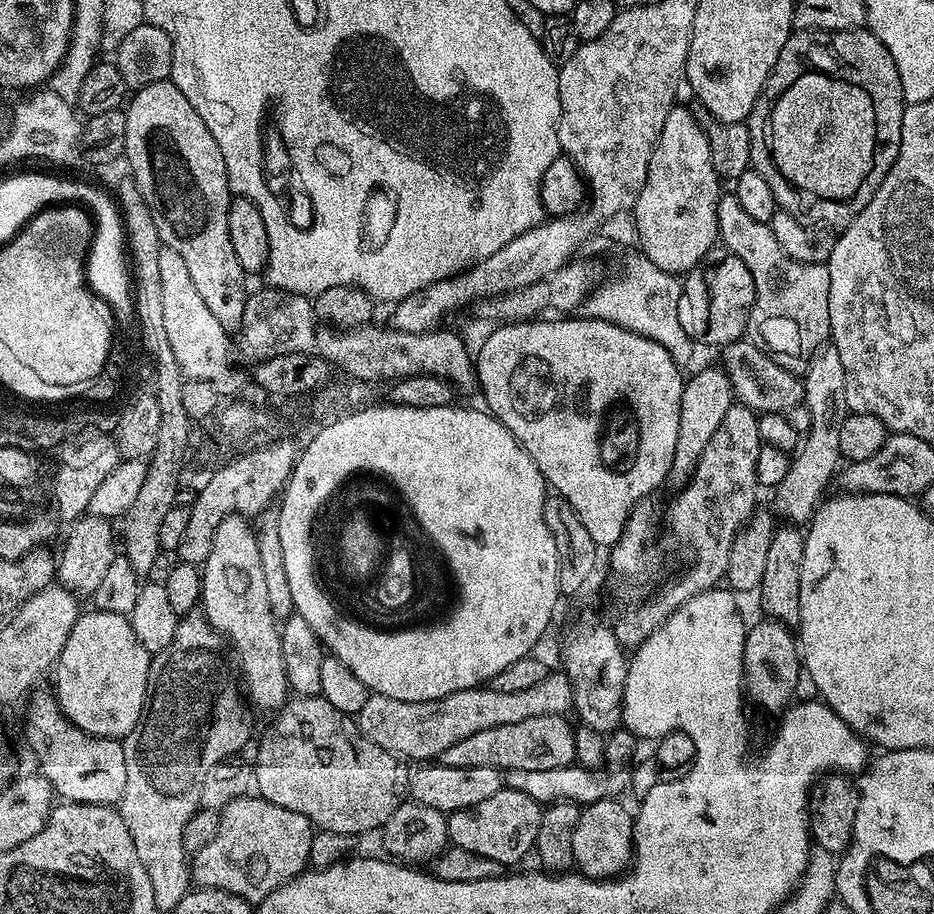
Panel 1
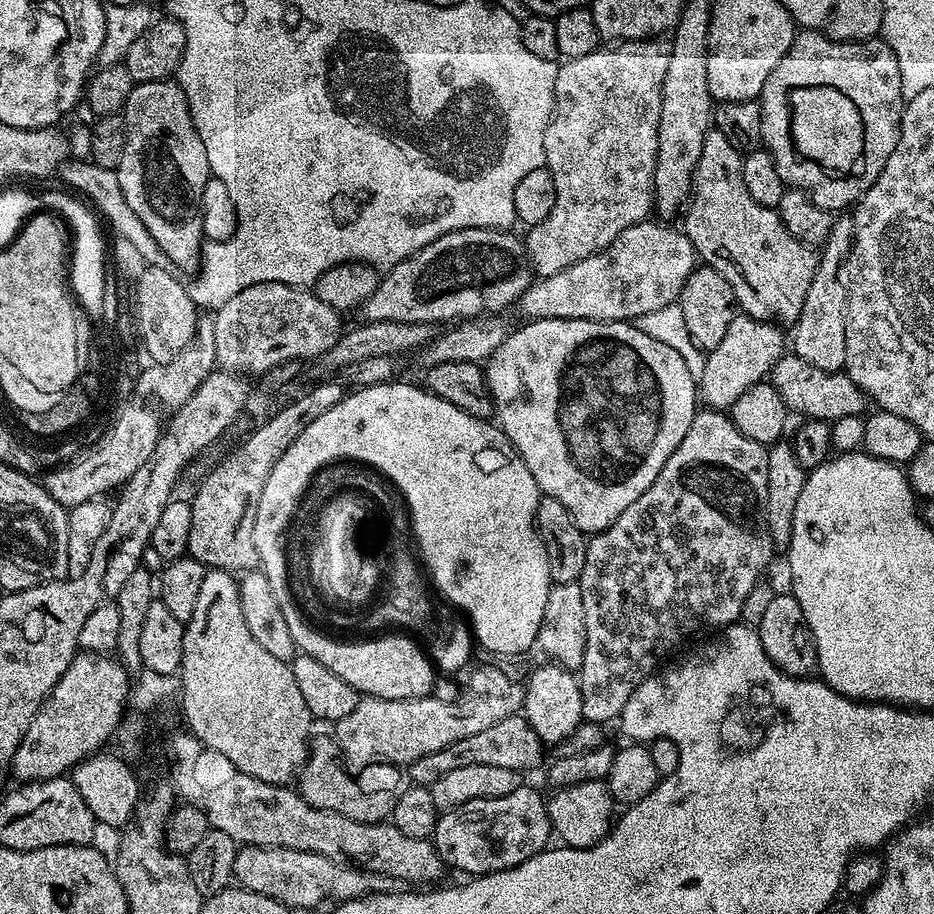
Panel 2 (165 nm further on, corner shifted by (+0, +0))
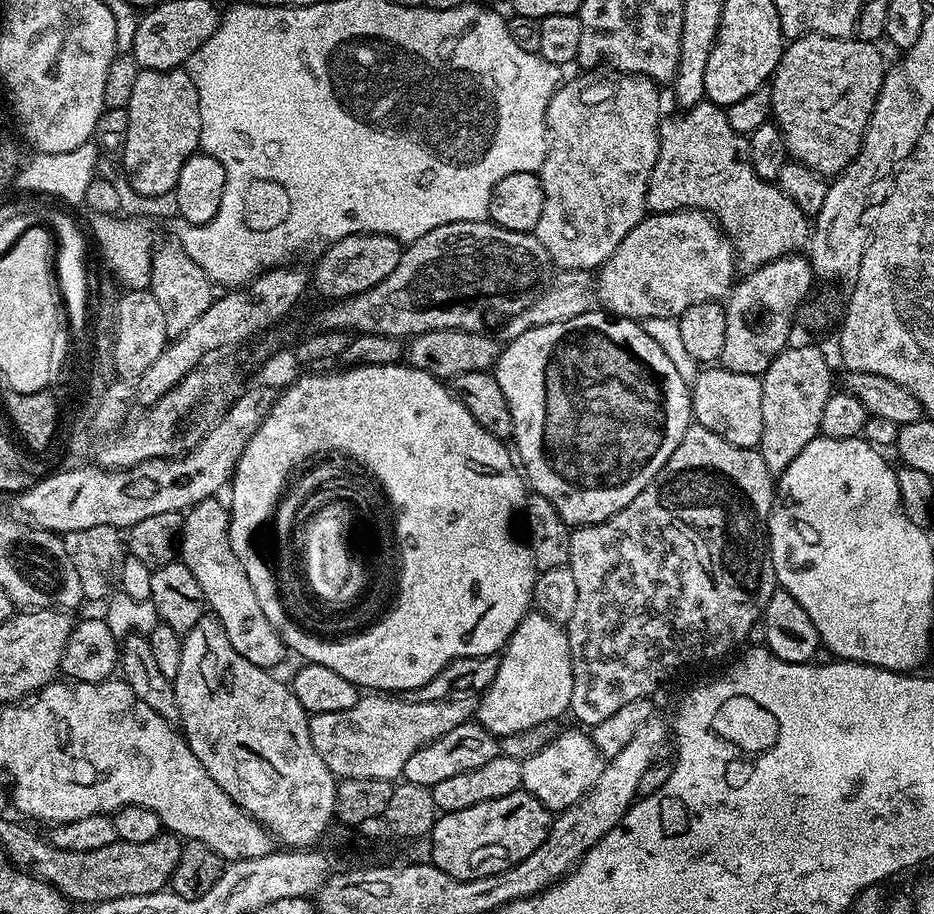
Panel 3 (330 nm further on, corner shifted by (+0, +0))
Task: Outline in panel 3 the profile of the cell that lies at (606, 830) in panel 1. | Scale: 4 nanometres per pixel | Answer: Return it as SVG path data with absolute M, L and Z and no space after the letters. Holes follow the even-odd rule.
M565 727L549 744L542 746L542 750L538 750L538 754L534 754L534 758L522 763L523 791L528 792L534 798L538 798L538 802L542 802L542 806L546 806L548 811L553 814L563 812L565 808L578 802L578 798L587 794L590 786L594 786L594 782L598 782L606 763L605 757L601 756L600 751L594 746L591 735L579 727L571 727Z

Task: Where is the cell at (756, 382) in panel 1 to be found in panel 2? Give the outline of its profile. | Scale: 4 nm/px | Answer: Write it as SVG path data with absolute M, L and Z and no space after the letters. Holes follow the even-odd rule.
M785 354L780 357L780 361L772 367L770 382L778 390L778 394L782 394L782 402L793 413L801 412L801 417L810 420L831 422L838 418L858 416L865 411L863 409L864 404L866 405L864 391L851 380L847 372L818 370L818 366L794 354Z

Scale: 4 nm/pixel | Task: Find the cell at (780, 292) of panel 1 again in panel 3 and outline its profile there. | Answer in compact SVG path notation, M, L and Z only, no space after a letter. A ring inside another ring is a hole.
M701 102L692 108L685 108L679 113L681 116L672 116L661 119L660 121L660 149L658 150L658 158L654 162L654 170L650 174L650 182L648 183L648 212L655 214L657 212L683 212L691 210L694 212L707 212L712 219L720 225L720 229L724 231L724 235L732 244L732 250L736 254L737 261L741 265L745 264L745 269L751 270L761 268L763 264L774 262L783 256L790 256L799 253L801 249L807 245L810 235L810 220L804 215L802 210L798 210L798 206L794 206L794 202L790 202L790 198L771 180L763 180L758 178L758 174L754 174L752 163L750 163L750 150L748 149L748 138L740 136L738 130L734 130L734 126L730 126L727 111L721 105L711 102Z

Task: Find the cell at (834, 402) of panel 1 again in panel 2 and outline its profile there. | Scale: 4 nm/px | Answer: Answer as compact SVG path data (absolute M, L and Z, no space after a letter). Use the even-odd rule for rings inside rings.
M844 214L833 219L830 234L819 249L814 282L810 282L810 290L806 290L806 302L802 304L802 314L791 329L792 336L790 332L791 351L798 358L818 366L818 370L838 372L846 362L848 293L842 283L842 269L847 265L851 253L852 218L851 215Z

